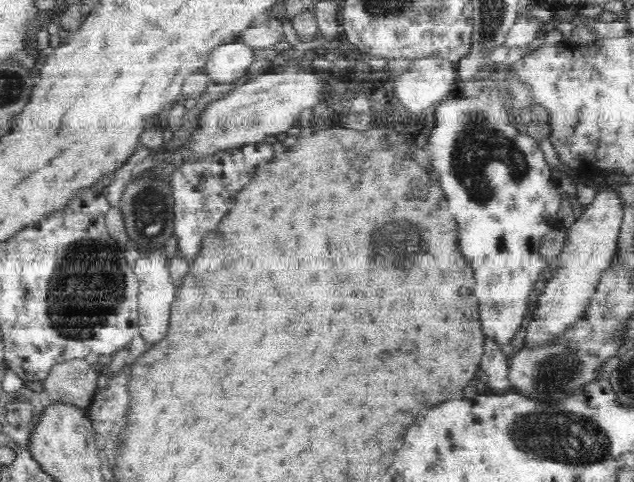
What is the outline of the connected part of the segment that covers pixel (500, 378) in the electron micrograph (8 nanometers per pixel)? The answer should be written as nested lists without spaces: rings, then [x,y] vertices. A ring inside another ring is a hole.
[[[484,336],[484,354],[480,358],[480,370],[484,370],[484,374],[488,376],[489,391],[495,393],[504,393],[510,386],[509,365],[502,347],[503,345],[492,340],[490,336]]]

